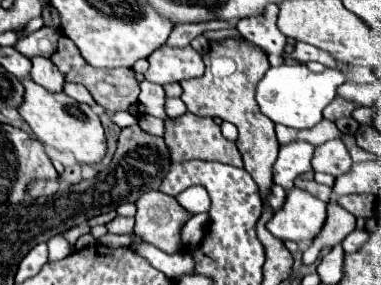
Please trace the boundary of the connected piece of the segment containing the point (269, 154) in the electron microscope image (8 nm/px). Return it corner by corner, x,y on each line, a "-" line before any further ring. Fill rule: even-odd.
224,39
222,43
218,43
216,47
212,47
212,51
208,55
204,55
204,59
208,59
206,65
206,73
200,79
188,79
182,81
182,101
186,103
190,113
196,113
200,117
220,117
222,121
230,121
238,127
238,151
244,159
244,169
252,175
252,179
256,181
256,185
260,187
260,193
266,195
270,185
272,185
272,163
278,155
278,139
274,133
274,123
270,119
264,119
264,115
260,115
260,109
256,107
256,83
264,77
264,73
268,71
270,63
268,57
256,49
250,47
242,41
236,39
-
214,57
232,57
236,63
236,71
224,79
216,79
210,71
210,61

